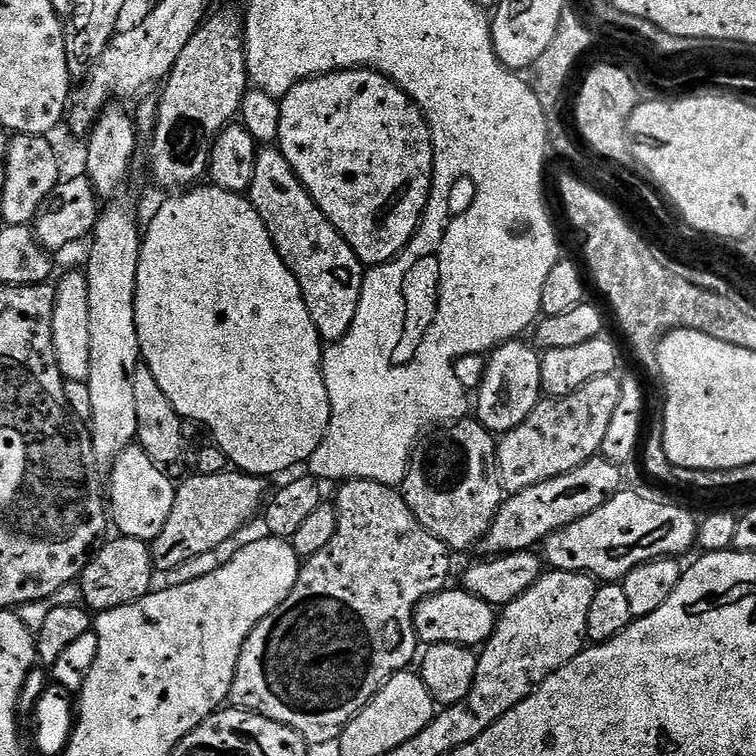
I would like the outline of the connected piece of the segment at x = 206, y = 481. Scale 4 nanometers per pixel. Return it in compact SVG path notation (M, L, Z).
M225 470L209 476L192 474L187 478L189 480L179 481L174 510L170 510L170 518L166 518L162 534L158 534L158 538L150 544L152 563L164 574L198 554L222 549L231 536L238 535L247 526L248 520L255 516L257 519L266 500L266 480L262 476L250 476L239 470Z

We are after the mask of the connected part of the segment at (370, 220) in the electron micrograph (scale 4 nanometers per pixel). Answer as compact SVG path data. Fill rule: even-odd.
M345 68L343 72L325 72L323 76L311 76L294 85L280 100L281 122L278 147L280 153L290 162L294 174L302 182L302 186L314 198L314 202L326 214L326 218L344 235L344 240L354 250L360 263L365 266L385 264L400 255L402 249L412 241L416 227L424 217L424 207L428 205L428 196L432 192L432 132L424 120L424 115L406 93L393 80L376 72L372 68Z

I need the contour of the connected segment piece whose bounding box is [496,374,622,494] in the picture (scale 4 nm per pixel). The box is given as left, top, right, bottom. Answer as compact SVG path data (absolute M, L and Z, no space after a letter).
M613 374L586 382L582 390L569 396L541 399L536 408L514 430L503 433L496 446L496 469L505 493L521 492L550 478L565 476L600 452L602 438L614 418L622 380Z

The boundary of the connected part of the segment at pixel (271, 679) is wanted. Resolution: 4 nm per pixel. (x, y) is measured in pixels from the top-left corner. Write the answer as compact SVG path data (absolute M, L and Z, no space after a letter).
M346 480L339 485L334 499L334 507L338 514L338 530L334 530L334 538L318 550L318 554L307 557L303 561L300 577L290 590L286 602L278 606L262 622L258 622L256 629L246 638L242 646L242 654L238 658L238 670L234 674L232 683L232 695L230 704L233 708L244 708L248 712L257 712L260 716L270 718L274 722L282 722L307 740L309 745L328 744L339 741L342 730L353 720L353 718L364 709L366 705L386 686L391 676L397 676L399 672L405 671L408 664L417 659L418 641L416 639L416 627L414 626L414 614L416 608L423 600L435 594L445 591L449 587L448 575L452 572L453 553L434 534L430 534L419 522L416 515L406 506L403 495L391 484L379 484L373 480Z

